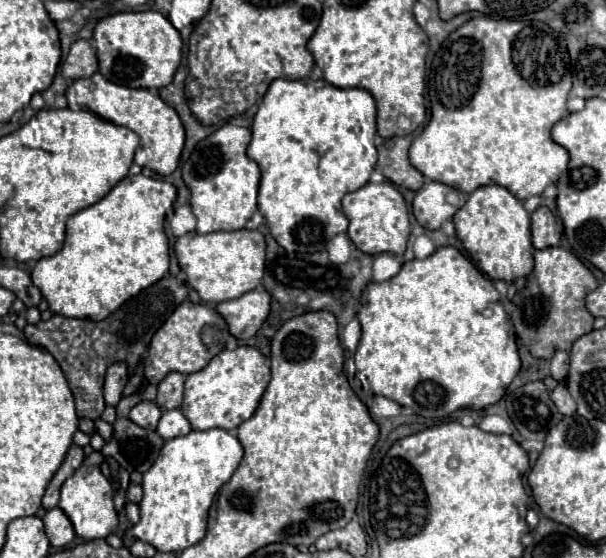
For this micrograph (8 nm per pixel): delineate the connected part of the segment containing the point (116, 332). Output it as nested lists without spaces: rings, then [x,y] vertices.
[[[163,277],[161,281],[157,281],[157,285],[147,287],[145,291],[141,291],[139,295],[123,303],[115,311],[115,315],[111,313],[107,319],[99,323],[89,319],[67,319],[63,315],[53,315],[49,321],[27,325],[23,333],[31,345],[47,349],[65,371],[65,377],[69,379],[69,387],[75,397],[77,415],[95,421],[101,417],[105,409],[101,389],[103,389],[107,367],[115,361],[127,363],[129,375],[133,375],[155,331],[185,299],[187,299],[187,287],[179,283],[175,277]]]

